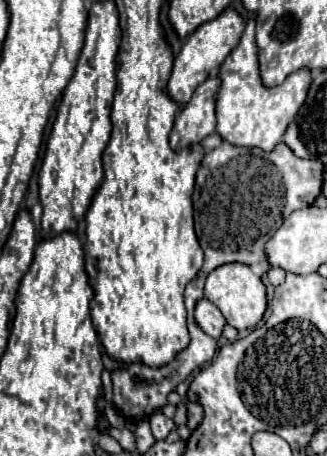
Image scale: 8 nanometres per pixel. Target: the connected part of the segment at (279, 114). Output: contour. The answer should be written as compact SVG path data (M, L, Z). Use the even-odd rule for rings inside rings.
M251 16L239 44L225 58L219 70L219 78L221 90L217 94L217 132L231 144L259 146L265 152L271 152L281 142L285 128L291 124L293 116L297 116L301 104L305 102L311 84L311 70L301 68L289 74L279 86L263 86L259 76L259 52L255 44L255 16Z

